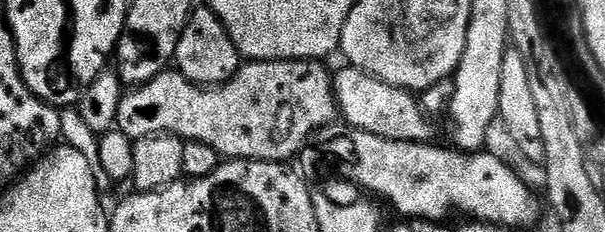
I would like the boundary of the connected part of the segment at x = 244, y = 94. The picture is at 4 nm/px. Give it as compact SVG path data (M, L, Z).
M256 59L243 62L227 83L217 87L199 87L177 69L167 69L152 77L152 81L123 94L117 130L135 141L163 133L177 135L183 141L200 141L212 145L226 161L259 159L265 163L286 163L301 152L315 131L331 126L339 118L334 75L326 66L317 59Z

